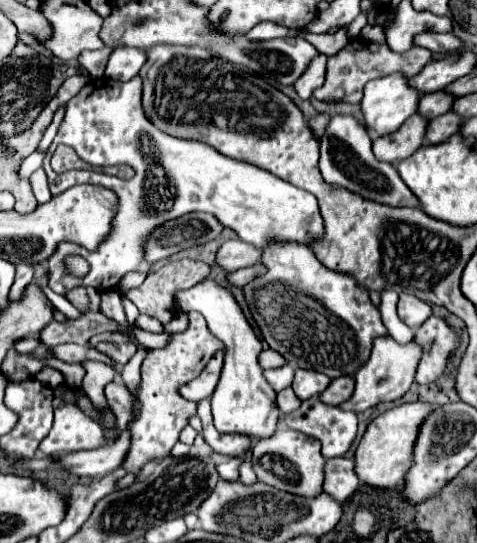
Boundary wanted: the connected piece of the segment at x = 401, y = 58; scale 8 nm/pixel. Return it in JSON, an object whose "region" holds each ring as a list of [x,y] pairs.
{"region":[[[362,36],[352,38],[338,54],[328,58],[328,74],[326,74],[326,82],[314,90],[314,98],[316,100],[324,100],[324,102],[350,102],[350,104],[360,104],[360,98],[364,96],[364,86],[370,80],[376,78],[384,78],[388,74],[394,72],[402,72],[404,76],[414,76],[418,74],[428,62],[432,60],[432,52],[420,46],[412,46],[410,50],[398,54],[394,50],[390,50],[390,46],[384,44],[374,44],[374,42],[366,42],[362,40]]]}

